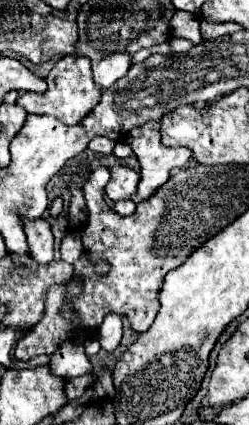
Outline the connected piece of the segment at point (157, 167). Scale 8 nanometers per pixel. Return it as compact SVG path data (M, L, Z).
M159 122L143 124L141 128L135 128L129 134L127 144L133 148L133 154L137 156L141 164L141 182L137 194L131 198L135 204L149 198L155 188L165 184L169 180L169 172L175 166L183 166L191 160L189 148L167 148L161 144L159 134Z

